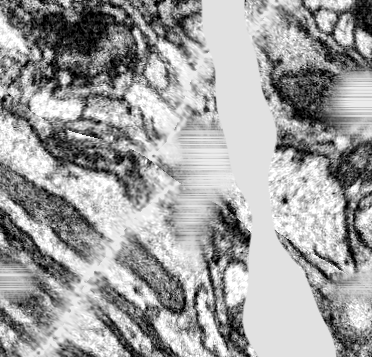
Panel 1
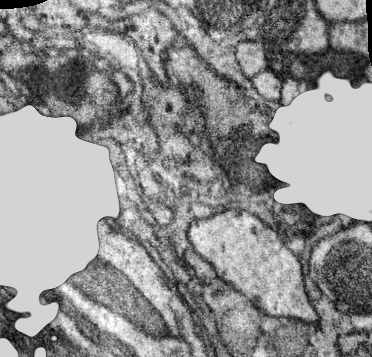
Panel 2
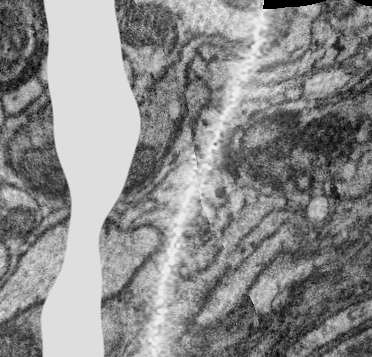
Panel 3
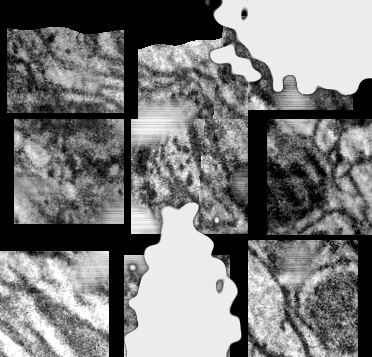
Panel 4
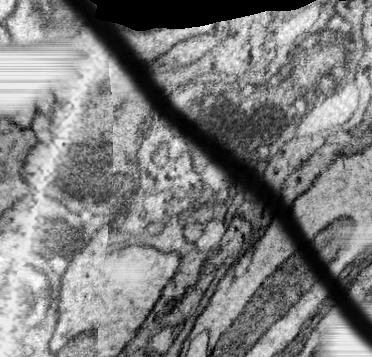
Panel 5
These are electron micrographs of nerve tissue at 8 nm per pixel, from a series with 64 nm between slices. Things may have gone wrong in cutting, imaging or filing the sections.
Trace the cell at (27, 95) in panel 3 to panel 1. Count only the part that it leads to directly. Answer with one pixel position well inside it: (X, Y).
(327, 19)

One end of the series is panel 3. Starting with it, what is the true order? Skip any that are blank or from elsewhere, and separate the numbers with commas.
3, 4, 2, 5, 1

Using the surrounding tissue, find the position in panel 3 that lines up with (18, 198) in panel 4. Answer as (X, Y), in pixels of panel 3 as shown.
(365, 214)

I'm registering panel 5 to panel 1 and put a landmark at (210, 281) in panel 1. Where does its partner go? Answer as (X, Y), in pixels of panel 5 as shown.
(187, 338)

